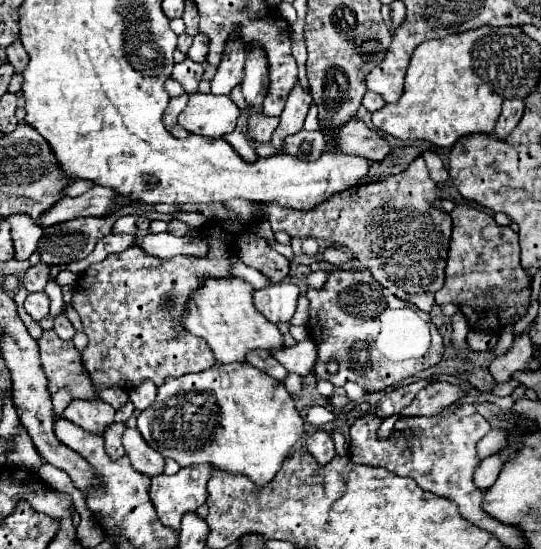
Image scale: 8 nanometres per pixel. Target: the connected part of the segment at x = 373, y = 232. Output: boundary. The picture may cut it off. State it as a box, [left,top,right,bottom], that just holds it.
[265,157,451,313]

